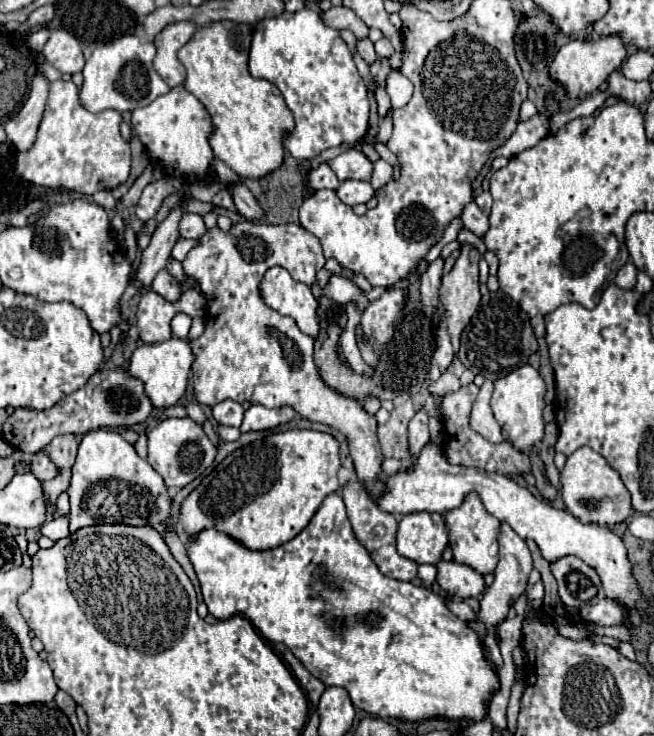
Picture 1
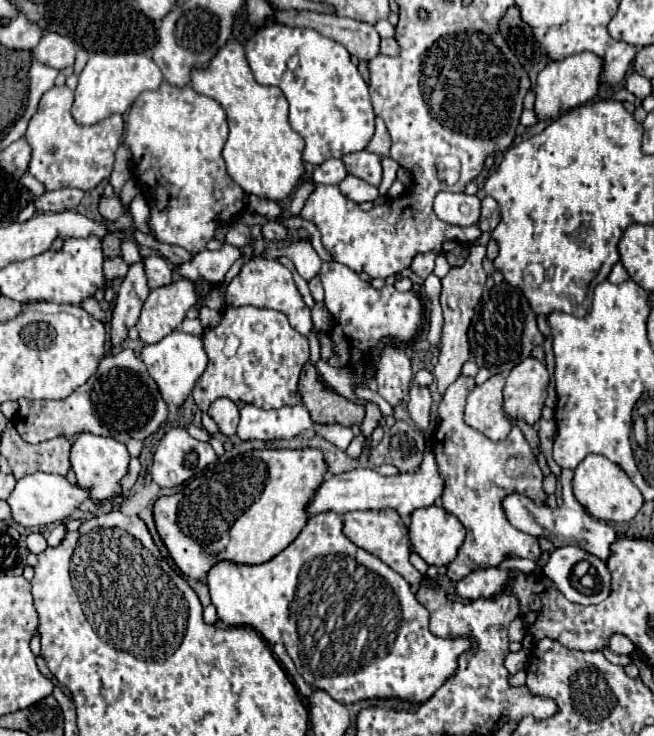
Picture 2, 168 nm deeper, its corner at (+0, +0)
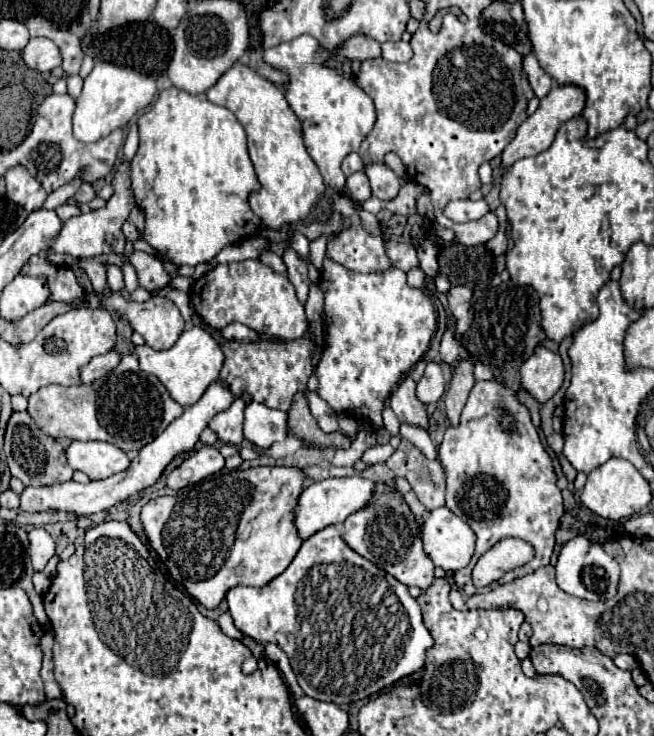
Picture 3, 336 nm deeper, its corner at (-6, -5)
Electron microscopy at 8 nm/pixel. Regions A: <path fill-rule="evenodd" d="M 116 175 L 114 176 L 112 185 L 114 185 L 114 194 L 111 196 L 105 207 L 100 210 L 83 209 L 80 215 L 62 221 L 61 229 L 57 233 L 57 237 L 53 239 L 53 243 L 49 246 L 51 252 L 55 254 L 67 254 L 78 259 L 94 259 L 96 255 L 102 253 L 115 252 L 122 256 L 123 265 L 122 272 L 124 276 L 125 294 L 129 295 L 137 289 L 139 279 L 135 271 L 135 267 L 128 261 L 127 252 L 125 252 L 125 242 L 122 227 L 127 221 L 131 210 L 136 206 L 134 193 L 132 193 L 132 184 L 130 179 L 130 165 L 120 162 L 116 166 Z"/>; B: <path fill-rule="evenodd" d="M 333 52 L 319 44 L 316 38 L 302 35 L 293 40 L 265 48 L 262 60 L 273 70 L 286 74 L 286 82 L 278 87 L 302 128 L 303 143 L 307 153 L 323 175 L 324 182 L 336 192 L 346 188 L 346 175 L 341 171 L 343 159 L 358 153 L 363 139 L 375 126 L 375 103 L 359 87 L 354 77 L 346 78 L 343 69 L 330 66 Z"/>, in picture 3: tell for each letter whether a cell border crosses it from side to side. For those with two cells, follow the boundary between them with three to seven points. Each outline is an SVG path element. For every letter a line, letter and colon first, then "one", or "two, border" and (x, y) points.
A: one
B: one

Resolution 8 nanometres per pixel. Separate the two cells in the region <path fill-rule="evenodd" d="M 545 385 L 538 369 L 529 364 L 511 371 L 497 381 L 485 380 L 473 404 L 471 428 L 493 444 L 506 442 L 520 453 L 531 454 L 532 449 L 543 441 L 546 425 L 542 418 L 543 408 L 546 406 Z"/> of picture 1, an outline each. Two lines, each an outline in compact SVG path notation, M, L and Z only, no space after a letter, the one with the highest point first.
M525 364L515 371L511 371L502 379L494 381L494 389L490 399L493 417L500 425L504 442L513 445L520 453L531 454L534 447L543 441L546 423L542 418L543 408L546 406L545 383L538 369Z
M485 380L483 385L479 388L479 394L473 404L471 412L470 424L471 428L483 439L493 443L503 443L503 437L500 425L497 424L493 412L490 407L490 399L494 389L494 382Z

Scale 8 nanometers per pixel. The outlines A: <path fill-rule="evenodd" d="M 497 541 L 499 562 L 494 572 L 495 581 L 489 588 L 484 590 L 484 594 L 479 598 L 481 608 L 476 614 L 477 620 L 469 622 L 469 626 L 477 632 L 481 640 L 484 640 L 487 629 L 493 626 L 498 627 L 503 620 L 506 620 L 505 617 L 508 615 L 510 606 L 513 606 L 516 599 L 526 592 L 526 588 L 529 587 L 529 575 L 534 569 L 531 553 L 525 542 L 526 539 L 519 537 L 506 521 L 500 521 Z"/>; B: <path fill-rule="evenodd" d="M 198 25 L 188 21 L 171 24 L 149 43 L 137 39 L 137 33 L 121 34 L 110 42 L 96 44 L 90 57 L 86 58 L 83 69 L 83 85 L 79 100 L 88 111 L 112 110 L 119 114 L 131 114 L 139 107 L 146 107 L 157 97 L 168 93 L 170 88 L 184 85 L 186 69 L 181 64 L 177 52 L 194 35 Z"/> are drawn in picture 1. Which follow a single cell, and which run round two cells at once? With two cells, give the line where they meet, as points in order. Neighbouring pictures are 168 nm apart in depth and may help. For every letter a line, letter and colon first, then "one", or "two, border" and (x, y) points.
A: one
B: two, border (152, 40), (156, 48), (153, 67), (169, 88)

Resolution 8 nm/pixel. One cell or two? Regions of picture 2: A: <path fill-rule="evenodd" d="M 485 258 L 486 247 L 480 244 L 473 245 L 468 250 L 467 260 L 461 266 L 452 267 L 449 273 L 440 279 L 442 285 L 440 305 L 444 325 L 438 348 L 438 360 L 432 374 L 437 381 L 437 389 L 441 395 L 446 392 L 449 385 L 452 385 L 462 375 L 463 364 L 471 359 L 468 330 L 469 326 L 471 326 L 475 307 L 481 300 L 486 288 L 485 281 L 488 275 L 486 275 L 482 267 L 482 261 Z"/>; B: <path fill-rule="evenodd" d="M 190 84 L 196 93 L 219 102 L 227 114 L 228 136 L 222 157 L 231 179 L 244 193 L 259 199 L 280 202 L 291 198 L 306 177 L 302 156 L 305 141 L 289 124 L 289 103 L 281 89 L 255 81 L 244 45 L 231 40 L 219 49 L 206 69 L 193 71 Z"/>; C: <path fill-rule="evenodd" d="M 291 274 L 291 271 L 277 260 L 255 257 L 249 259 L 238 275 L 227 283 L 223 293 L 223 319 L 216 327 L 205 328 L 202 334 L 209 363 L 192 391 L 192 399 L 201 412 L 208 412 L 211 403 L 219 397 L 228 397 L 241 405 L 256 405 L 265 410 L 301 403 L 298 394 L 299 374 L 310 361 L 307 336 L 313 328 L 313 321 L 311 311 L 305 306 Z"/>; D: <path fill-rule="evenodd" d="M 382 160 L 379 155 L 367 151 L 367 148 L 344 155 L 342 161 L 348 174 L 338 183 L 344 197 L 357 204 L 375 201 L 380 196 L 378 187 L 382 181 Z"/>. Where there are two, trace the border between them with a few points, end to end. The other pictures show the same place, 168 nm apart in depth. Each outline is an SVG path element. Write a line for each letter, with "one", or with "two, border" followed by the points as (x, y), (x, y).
A: one
B: one
C: two, border (225, 307), (249, 304), (259, 308), (272, 308), (280, 311), (294, 328), (306, 336)
D: two, border (348, 174), (354, 174), (377, 187)

